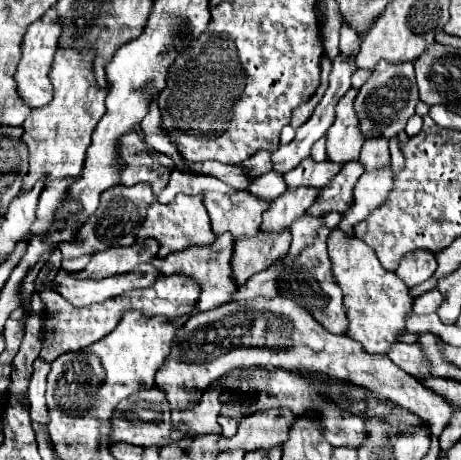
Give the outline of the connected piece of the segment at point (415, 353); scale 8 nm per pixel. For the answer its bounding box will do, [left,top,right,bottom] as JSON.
[389,344,431,380]

